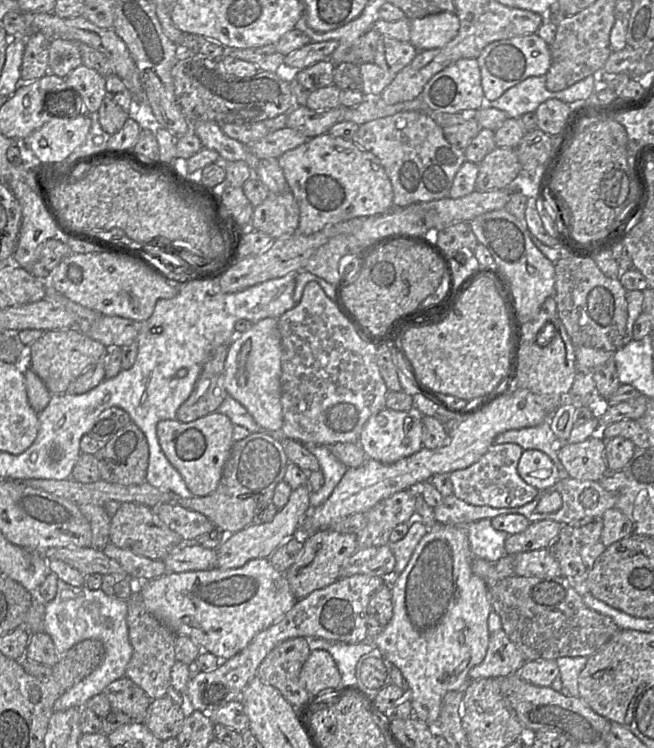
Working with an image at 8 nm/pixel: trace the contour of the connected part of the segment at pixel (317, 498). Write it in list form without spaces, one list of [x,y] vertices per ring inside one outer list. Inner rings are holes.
[[[310,443],[304,444],[304,446],[317,458],[324,475],[322,488],[310,494],[310,506],[315,508],[328,499],[343,478],[348,467],[333,455],[327,446]]]

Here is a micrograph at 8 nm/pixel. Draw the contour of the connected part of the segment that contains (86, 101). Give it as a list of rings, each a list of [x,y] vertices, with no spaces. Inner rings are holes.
[[[81,64],[65,77],[65,81],[69,87],[72,87],[70,92],[73,95],[76,93],[77,98],[81,95],[85,113],[98,111],[107,95],[106,77]]]

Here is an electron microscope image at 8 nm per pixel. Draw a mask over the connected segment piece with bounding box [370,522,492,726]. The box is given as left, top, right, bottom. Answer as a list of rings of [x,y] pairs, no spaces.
[[[438,522],[427,528],[403,572],[386,579],[392,591],[393,616],[370,643],[401,670],[409,684],[407,697],[411,700],[414,716],[433,726],[438,721],[446,693],[463,690],[470,681],[469,671],[486,656],[490,638],[488,616],[492,607],[489,586],[471,570],[475,556],[470,549],[466,528]]]

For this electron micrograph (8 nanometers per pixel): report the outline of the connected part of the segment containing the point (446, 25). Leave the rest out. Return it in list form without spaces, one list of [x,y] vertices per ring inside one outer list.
[[[439,12],[410,20],[410,43],[418,50],[442,48],[457,34],[460,22],[455,12]]]

